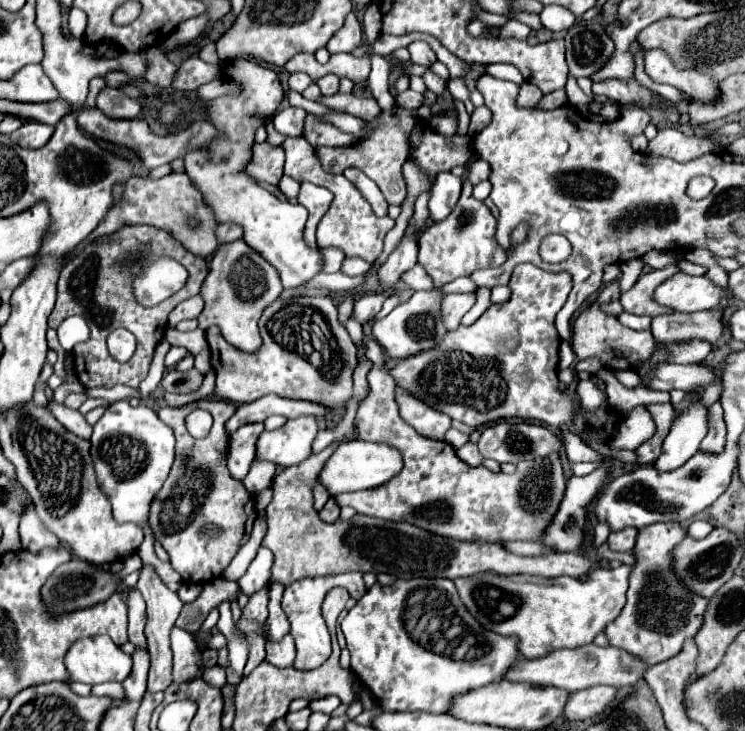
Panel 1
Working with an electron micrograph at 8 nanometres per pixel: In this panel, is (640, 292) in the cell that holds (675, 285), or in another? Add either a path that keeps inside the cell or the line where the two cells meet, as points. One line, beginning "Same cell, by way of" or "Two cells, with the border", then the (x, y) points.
Two cells, with the border (673, 311), (665, 306), (657, 305), (654, 302), (653, 293), (657, 285), (661, 284), (661, 281), (667, 280), (679, 271)

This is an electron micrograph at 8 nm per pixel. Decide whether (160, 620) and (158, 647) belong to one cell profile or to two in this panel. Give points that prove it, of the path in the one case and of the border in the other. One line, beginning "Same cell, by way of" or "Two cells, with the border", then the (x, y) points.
Same cell, by way of (161, 635)

